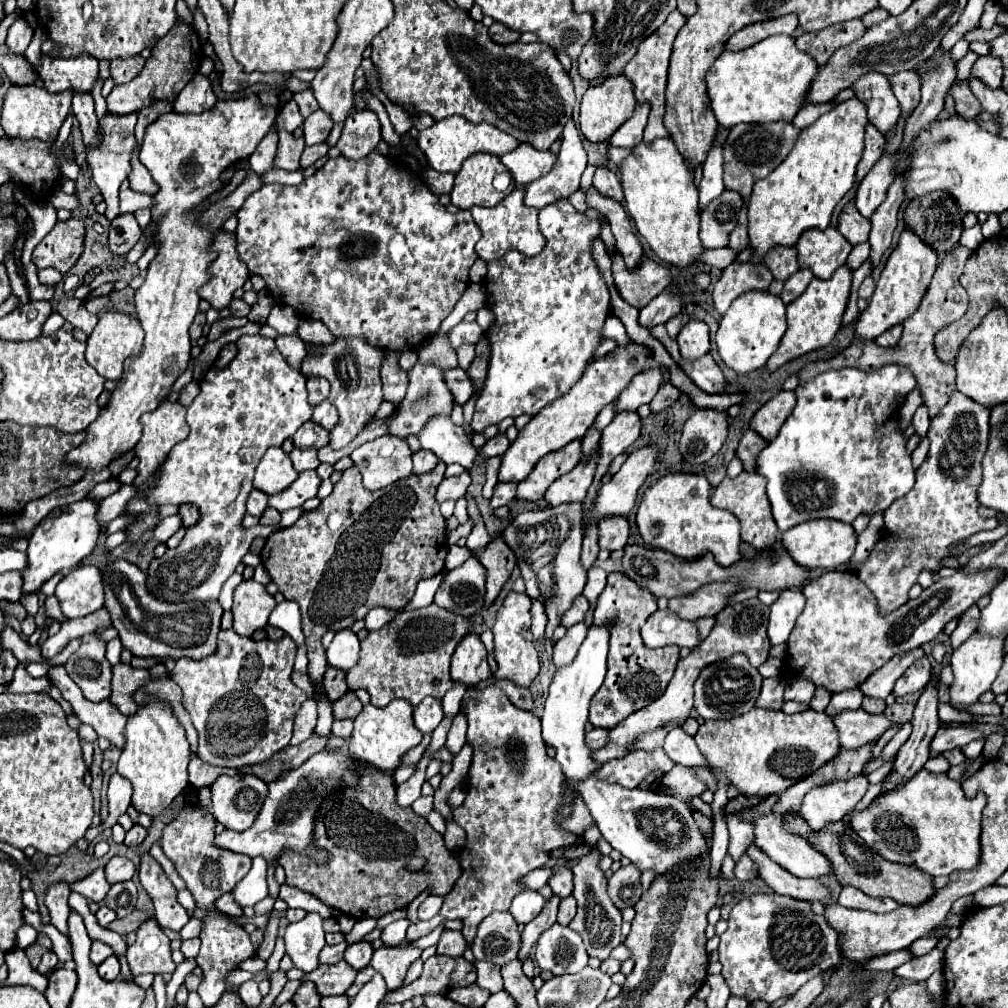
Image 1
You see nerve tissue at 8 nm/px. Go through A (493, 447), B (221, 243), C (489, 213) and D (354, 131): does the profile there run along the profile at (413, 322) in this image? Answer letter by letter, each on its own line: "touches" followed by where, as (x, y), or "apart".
A: apart
B: touches (239, 255)
C: touches (479, 230)
D: touches (357, 159)

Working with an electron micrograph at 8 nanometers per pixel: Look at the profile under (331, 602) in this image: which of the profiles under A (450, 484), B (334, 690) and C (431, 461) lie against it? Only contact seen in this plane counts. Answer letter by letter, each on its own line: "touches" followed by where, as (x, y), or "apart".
A: touches (436, 491)
B: touches (322, 681)
C: touches (427, 472)

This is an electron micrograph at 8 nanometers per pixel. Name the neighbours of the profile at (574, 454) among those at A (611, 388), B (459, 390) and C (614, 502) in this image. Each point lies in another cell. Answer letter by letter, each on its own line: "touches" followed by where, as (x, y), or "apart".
A: touches (545, 455)
B: apart
C: apart

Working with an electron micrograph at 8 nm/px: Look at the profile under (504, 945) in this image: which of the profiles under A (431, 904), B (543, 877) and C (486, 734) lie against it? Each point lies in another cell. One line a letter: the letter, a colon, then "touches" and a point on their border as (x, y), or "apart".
A: apart
B: apart
C: touches (483, 919)

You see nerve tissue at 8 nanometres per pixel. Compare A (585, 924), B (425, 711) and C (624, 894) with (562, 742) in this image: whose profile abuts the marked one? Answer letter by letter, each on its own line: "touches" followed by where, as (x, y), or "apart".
A: touches (598, 829)
B: apart
C: touches (636, 866)

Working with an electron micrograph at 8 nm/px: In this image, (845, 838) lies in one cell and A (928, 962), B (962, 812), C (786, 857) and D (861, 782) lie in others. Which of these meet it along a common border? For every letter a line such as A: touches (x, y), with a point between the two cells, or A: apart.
A: apart
B: touches (886, 858)
C: touches (807, 840)
D: touches (810, 828)

